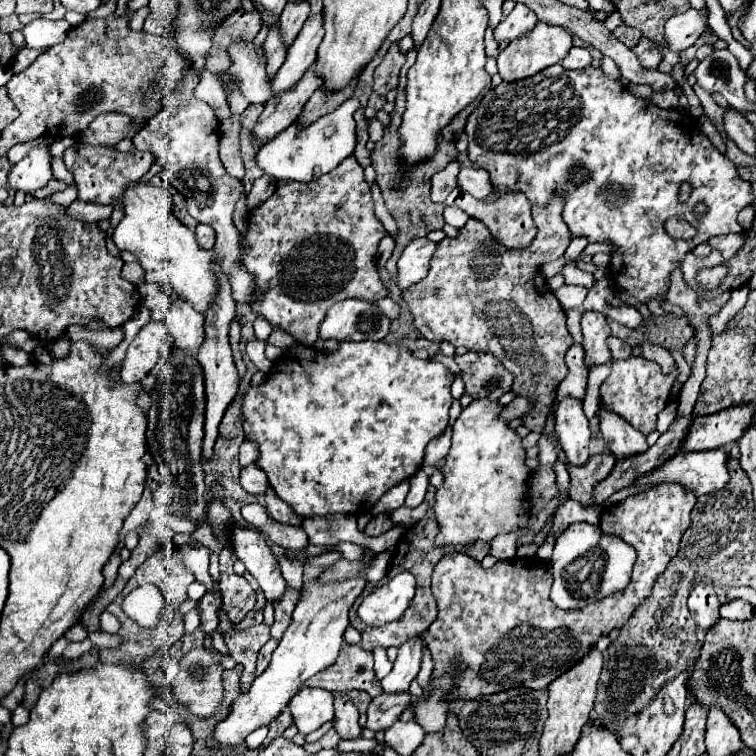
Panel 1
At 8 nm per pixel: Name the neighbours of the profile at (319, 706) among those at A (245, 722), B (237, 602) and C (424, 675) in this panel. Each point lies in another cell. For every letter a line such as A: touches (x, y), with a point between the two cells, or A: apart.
A: touches (294, 695)
B: apart
C: apart

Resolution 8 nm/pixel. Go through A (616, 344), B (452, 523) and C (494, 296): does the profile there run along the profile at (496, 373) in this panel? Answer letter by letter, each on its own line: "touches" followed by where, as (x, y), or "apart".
A: apart
B: touches (486, 398)
C: touches (500, 362)

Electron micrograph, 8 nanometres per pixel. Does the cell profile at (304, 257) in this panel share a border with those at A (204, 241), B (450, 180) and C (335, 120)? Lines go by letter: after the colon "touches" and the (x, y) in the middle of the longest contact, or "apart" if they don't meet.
A: apart
B: apart
C: touches (315, 178)

